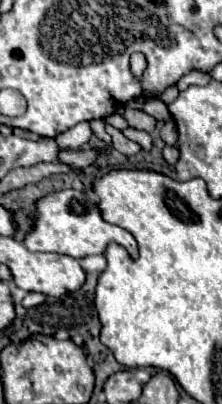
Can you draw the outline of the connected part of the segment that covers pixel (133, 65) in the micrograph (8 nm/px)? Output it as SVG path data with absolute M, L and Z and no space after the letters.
M136 52L130 56L130 68L135 78L142 78L146 65L146 59L143 54Z

